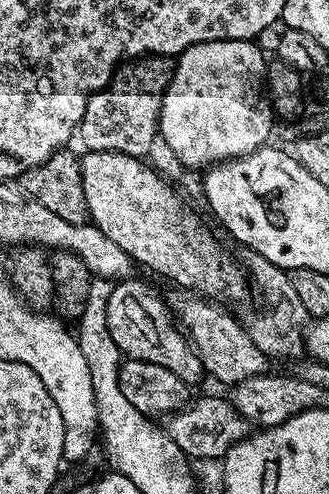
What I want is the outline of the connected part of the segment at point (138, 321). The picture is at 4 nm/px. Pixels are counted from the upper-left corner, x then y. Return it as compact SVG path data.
M122 280L106 298L104 309L108 332L112 332L112 340L116 340L116 348L127 359L144 360L148 364L160 364L160 368L168 368L168 372L176 372L180 380L187 384L195 384L204 378L202 361L198 351L194 349L189 338L176 325L167 299L161 298L146 282Z

